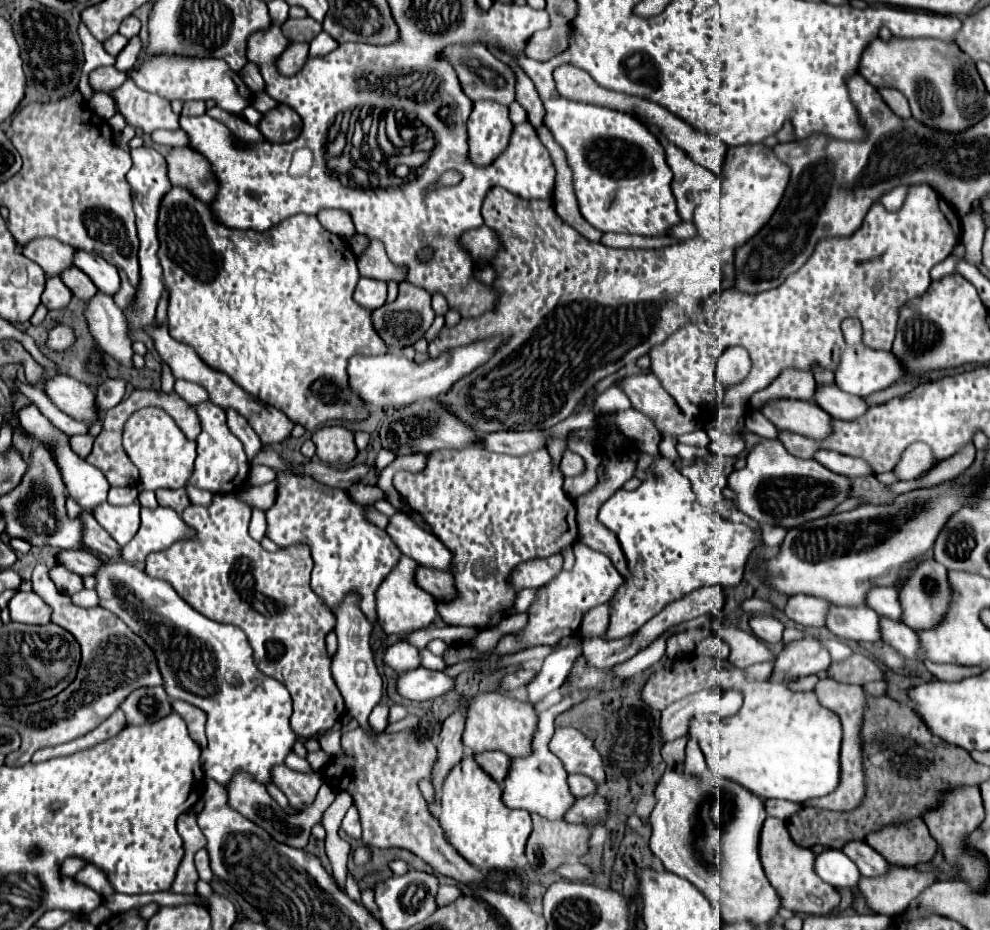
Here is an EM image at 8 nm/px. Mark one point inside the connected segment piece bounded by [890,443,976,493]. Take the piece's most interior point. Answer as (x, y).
(950, 469)

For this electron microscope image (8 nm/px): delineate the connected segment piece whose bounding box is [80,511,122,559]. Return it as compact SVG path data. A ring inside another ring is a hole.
M82 513L80 519L84 521L84 543L90 545L92 551L104 555L104 557L114 557L114 559L122 559L120 557L120 545L98 525L98 521L90 515L90 513Z

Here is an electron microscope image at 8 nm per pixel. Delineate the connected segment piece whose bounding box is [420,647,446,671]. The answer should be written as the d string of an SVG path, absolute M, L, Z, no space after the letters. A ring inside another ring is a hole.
M426 647L420 651L420 657L422 657L422 667L426 667L426 669L432 669L432 671L442 671L446 665L444 665L444 661L442 661L442 657L438 657L438 655L432 655Z

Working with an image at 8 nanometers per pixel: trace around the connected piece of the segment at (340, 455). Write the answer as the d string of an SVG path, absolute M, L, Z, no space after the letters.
M338 425L314 431L312 441L316 445L316 457L330 465L348 465L358 453L354 445L354 433Z

